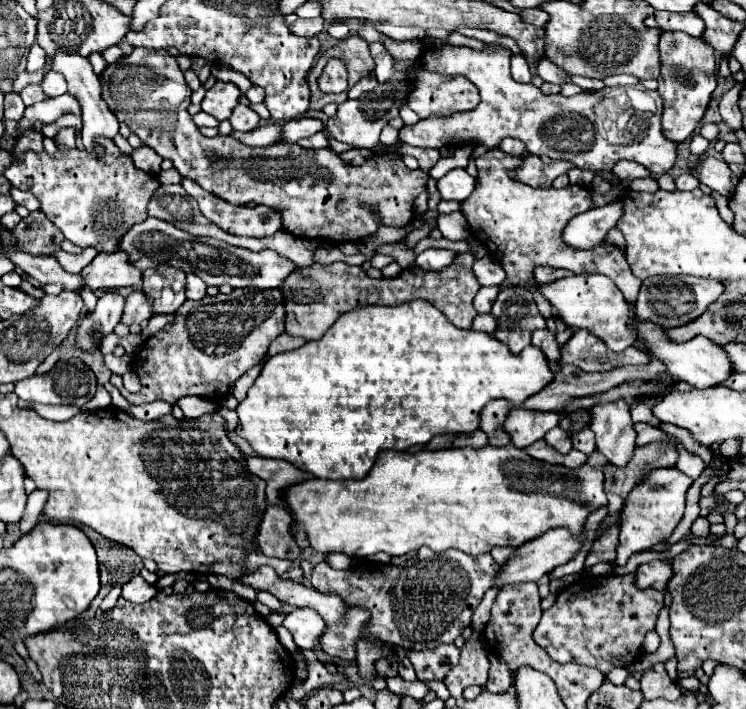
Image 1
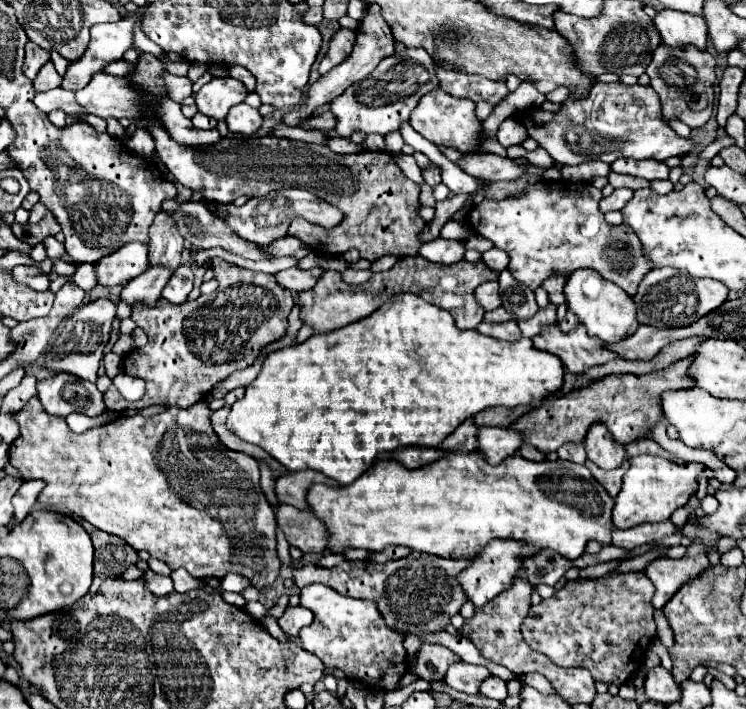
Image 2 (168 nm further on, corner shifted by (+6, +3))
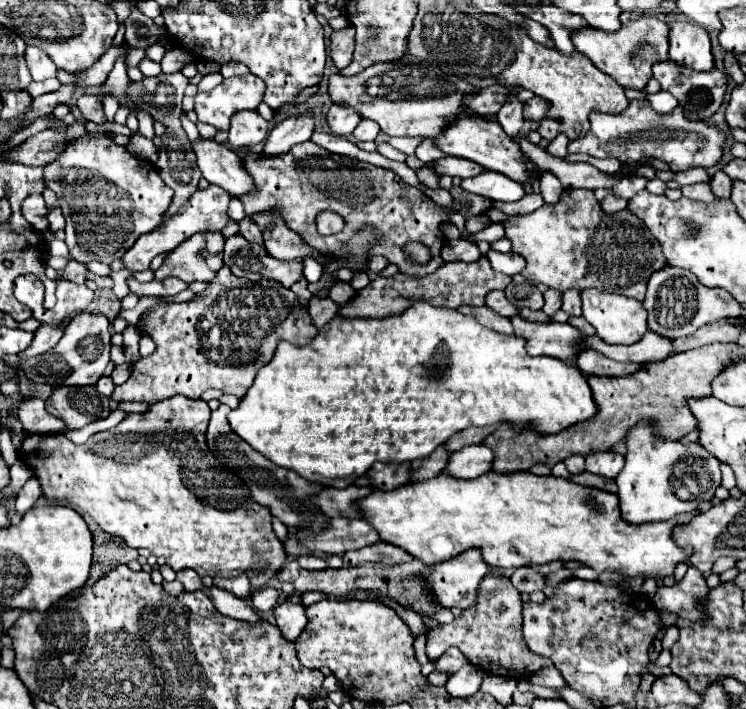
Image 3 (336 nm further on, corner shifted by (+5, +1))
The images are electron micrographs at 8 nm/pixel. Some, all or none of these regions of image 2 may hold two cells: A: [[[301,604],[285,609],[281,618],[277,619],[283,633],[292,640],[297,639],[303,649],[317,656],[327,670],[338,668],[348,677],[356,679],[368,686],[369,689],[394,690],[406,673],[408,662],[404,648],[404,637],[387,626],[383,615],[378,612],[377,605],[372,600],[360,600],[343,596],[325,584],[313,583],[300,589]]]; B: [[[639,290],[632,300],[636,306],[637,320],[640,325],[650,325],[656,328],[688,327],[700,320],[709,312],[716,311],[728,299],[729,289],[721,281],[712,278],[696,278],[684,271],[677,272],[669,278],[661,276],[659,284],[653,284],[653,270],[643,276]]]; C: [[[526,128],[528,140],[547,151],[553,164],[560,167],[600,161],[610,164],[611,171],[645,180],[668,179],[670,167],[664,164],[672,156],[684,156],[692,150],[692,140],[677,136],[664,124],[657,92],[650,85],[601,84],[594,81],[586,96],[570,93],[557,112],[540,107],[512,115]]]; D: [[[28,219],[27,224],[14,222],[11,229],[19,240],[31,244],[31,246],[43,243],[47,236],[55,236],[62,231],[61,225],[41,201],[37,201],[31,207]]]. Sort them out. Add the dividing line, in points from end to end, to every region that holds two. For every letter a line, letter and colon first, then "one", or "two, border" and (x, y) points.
A: two, border (299, 605), (306, 607), (313, 614), (313, 621), (298, 632), (297, 638)
B: one
C: two, border (663, 162), (656, 159), (617, 158), (610, 164)
D: one

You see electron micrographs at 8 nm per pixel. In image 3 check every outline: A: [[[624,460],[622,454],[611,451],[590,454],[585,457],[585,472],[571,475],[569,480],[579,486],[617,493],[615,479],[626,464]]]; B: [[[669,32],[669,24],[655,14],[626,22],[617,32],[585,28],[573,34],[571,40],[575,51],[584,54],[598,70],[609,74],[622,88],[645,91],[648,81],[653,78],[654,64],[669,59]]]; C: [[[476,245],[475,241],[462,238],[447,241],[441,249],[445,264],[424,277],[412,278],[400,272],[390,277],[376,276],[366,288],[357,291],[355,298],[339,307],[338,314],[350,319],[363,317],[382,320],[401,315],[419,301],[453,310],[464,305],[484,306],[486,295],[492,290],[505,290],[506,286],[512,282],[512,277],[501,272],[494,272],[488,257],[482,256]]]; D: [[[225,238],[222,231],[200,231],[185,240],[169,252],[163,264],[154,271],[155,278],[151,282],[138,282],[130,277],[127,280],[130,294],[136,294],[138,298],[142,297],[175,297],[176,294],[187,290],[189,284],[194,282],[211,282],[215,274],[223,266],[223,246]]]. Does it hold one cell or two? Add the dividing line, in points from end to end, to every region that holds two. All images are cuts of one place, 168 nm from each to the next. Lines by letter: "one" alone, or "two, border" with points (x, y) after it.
A: two, border (585, 471), (600, 475), (614, 479)
B: one
C: two, border (482, 256), (470, 262), (454, 260), (445, 263)
D: two, border (153, 280), (172, 276), (179, 277), (188, 284)

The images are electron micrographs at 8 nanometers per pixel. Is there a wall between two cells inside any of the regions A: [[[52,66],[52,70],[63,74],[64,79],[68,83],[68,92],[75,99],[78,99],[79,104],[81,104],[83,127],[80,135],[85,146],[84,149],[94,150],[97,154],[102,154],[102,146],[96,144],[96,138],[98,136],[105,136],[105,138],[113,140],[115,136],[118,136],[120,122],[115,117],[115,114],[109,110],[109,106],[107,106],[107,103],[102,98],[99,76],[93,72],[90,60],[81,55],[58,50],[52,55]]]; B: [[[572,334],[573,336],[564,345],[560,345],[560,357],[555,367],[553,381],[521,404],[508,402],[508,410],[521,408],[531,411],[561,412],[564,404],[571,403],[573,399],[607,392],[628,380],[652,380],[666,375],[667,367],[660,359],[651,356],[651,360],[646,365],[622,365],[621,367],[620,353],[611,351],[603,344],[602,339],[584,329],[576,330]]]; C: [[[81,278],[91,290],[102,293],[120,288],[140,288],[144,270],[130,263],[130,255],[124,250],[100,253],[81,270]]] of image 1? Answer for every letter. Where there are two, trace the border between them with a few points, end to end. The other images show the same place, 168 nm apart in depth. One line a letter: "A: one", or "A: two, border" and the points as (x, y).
A: one
B: two, border (557, 365), (572, 364), (585, 372), (603, 372), (619, 366)
C: one

